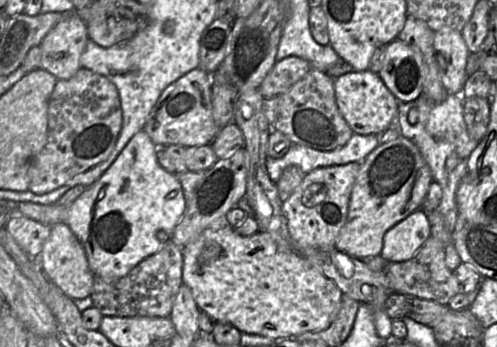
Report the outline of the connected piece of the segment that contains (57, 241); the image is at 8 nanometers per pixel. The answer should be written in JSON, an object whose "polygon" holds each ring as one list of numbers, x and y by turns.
{"polygon":[[59,222,51,227,51,233,44,243,39,263,47,277,68,297,84,299,91,296,94,274,89,267,82,244,66,223]]}

